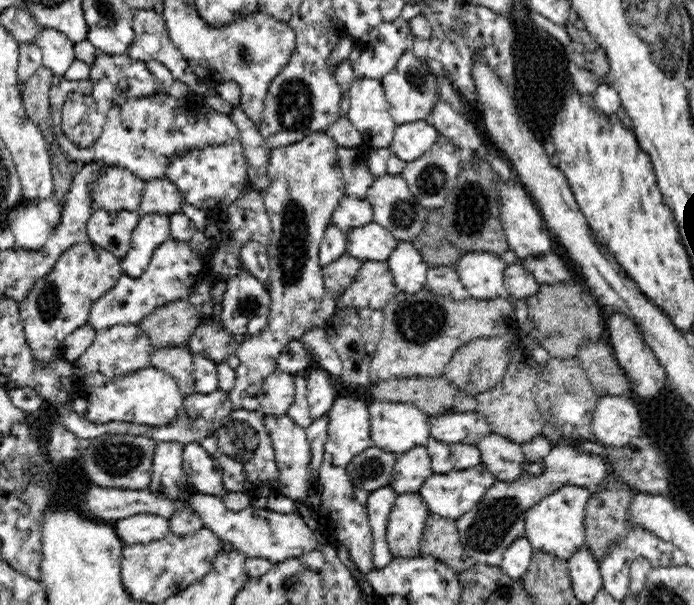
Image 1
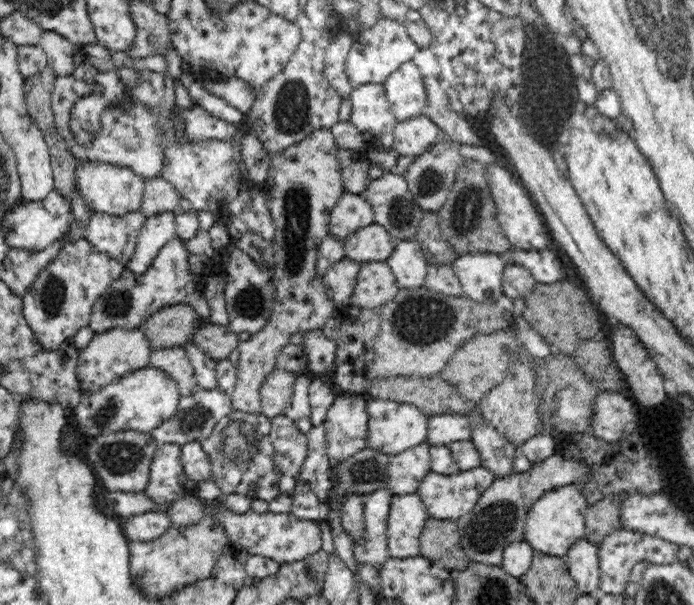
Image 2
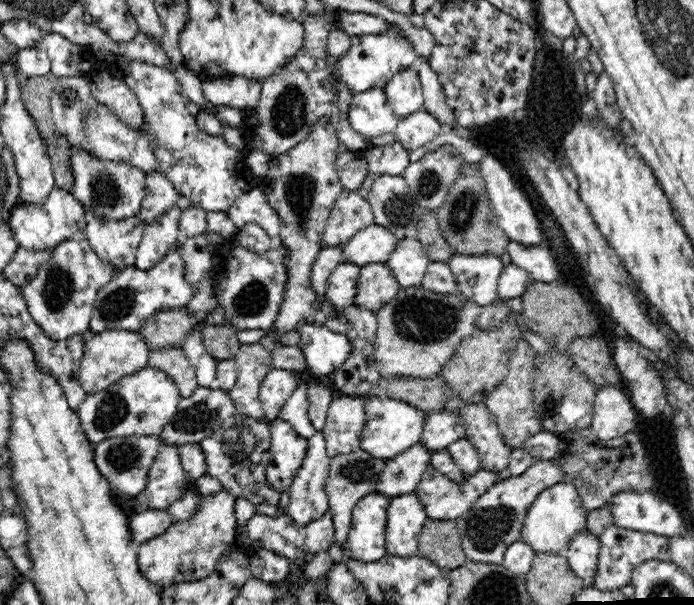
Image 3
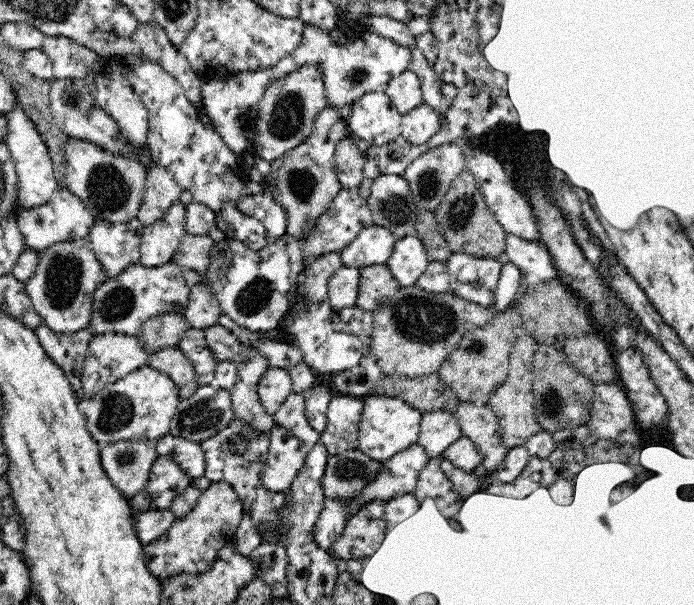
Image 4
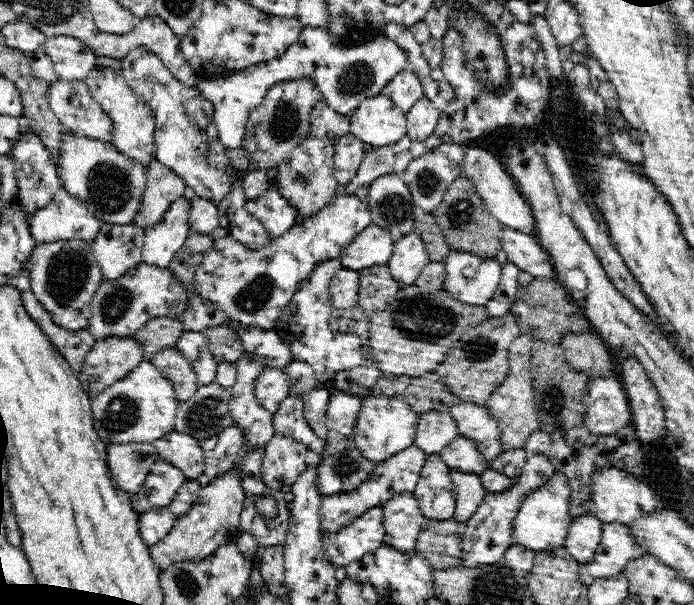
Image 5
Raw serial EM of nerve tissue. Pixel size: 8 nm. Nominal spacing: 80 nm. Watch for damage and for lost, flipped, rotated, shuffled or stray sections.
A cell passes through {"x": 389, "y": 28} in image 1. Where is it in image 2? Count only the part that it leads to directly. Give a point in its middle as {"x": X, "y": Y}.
{"x": 375, "y": 54}

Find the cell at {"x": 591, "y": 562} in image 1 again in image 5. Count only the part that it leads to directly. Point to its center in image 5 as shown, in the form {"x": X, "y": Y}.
{"x": 584, "y": 535}

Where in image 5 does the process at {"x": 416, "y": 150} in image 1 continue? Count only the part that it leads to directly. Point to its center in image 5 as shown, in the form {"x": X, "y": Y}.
{"x": 422, "y": 119}

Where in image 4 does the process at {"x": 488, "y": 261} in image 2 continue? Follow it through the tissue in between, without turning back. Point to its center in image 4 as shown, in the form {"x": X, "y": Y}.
{"x": 475, "y": 279}

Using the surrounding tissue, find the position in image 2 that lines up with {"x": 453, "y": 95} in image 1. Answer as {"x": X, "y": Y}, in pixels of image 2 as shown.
{"x": 453, "y": 95}

